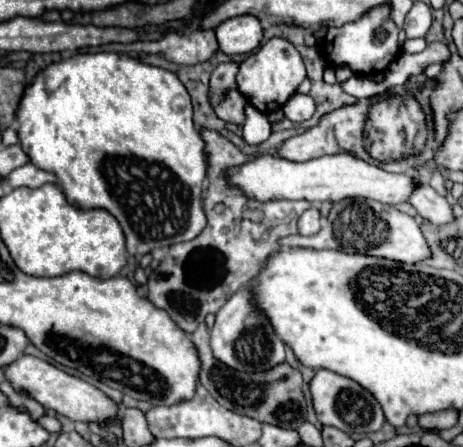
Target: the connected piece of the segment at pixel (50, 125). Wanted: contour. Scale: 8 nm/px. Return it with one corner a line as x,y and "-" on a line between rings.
116,52
72,56
48,66
24,90
18,124
20,144
32,164
58,176
74,208
108,210
124,230
130,256
194,240
206,228
200,192
208,174
208,152
192,122
190,94
172,72

